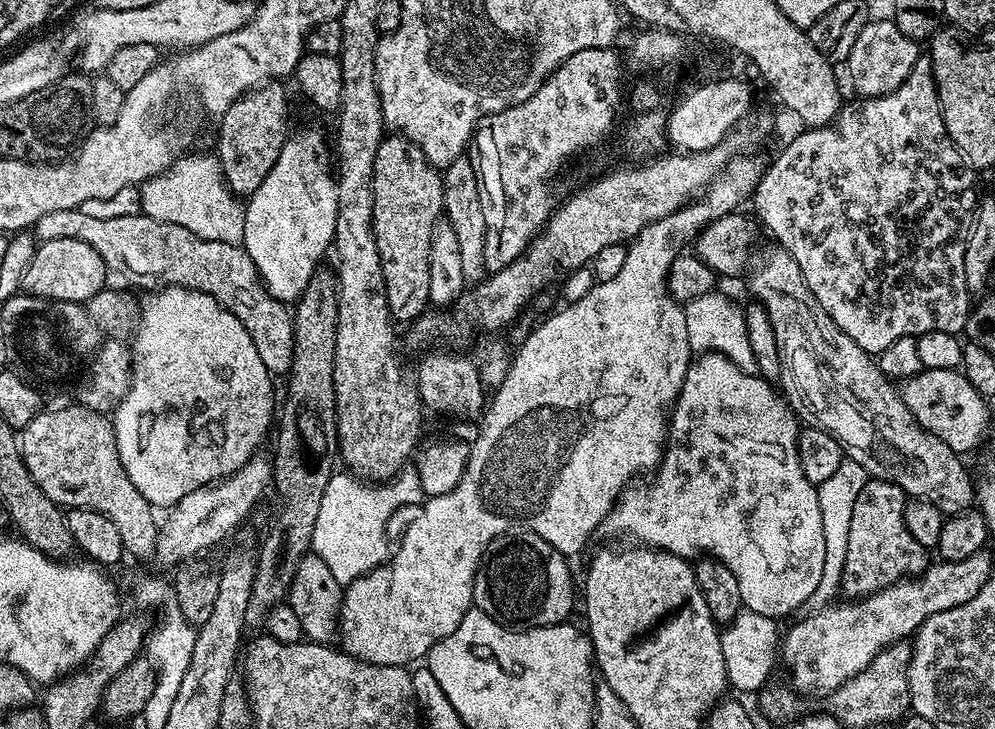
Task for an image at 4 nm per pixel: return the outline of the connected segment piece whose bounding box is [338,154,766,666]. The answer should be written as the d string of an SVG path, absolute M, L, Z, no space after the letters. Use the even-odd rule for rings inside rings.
M752 155L733 156L730 163L721 168L720 173L712 179L699 198L680 208L674 214L670 214L653 224L647 224L636 235L635 240L627 245L626 262L622 265L622 270L618 270L618 274L614 274L614 278L596 282L588 294L562 307L564 309L561 312L546 317L521 342L520 349L514 352L511 357L506 378L495 387L493 392L496 393L493 396L491 393L490 403L479 421L479 423L481 422L480 433L477 434L476 441L471 441L468 461L461 480L454 486L452 492L425 499L422 507L417 511L421 512L409 522L408 529L405 530L404 537L400 540L400 545L397 548L395 545L387 567L378 567L343 589L340 601L338 640L339 643L344 643L341 644L343 651L347 652L349 656L355 656L358 660L365 660L371 664L381 664L382 666L412 666L423 661L427 657L428 651L438 641L447 636L452 636L454 630L458 630L458 626L465 620L465 616L473 607L474 578L476 572L480 569L480 561L484 558L484 551L488 549L493 538L507 536L513 530L533 532L538 534L538 538L550 542L550 546L554 546L554 550L558 550L565 558L573 558L572 556L578 555L583 550L584 543L592 536L592 531L603 525L604 519L608 517L608 511L619 500L621 492L639 477L636 475L639 472L649 471L648 473L651 473L664 459L664 450L668 438L668 418L672 406L682 390L682 382L686 378L688 365L694 356L694 349L686 334L684 304L672 299L668 292L668 270L676 257L685 251L684 244L691 245L703 228L713 224L718 218L737 211L741 207L740 203L743 200L745 203L755 192L758 182L764 176L766 160L763 160L760 156Z

